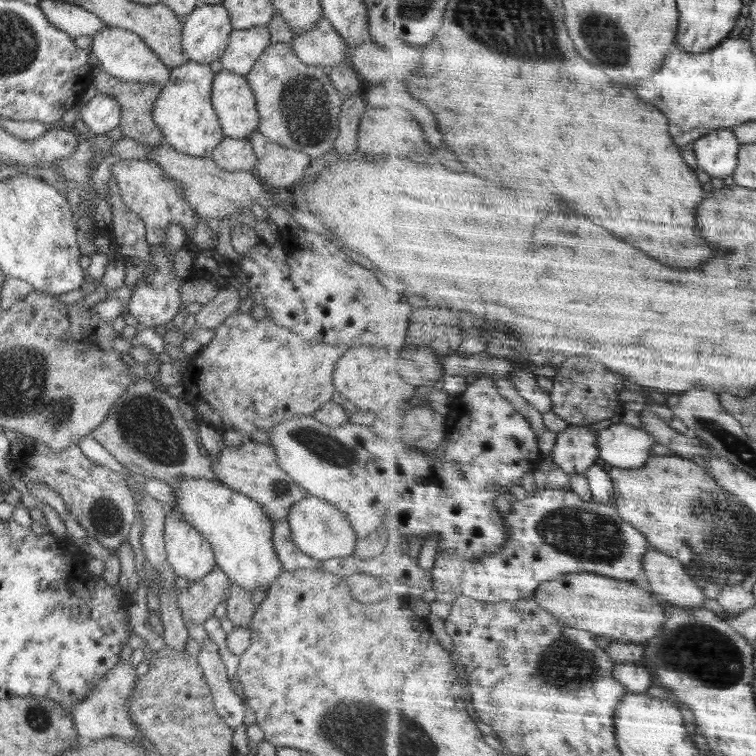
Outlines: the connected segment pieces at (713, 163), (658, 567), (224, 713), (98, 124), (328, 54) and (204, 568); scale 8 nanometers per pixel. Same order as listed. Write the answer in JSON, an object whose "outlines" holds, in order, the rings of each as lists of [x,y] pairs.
{"outlines":[[[[718,129],[694,145],[698,166],[711,177],[724,179],[737,171],[743,144],[733,129]]],[[[651,548],[645,556],[645,567],[643,581],[667,602],[686,607],[706,606],[708,593],[690,576],[680,559]]],[[[206,637],[198,653],[197,661],[202,667],[205,682],[208,684],[217,714],[235,729],[244,723],[248,709],[246,702],[231,688],[223,658],[218,652],[218,643]]],[[[98,93],[82,106],[80,117],[90,128],[90,136],[106,133],[120,124],[120,103],[114,97]]],[[[324,16],[308,32],[294,32],[290,45],[298,58],[310,66],[328,71],[332,66],[349,64],[351,48]]],[[[167,510],[163,535],[168,563],[178,576],[196,581],[214,570],[217,564],[210,541],[180,511]]]]}

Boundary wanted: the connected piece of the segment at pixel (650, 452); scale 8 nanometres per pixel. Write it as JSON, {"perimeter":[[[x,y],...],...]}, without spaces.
{"perimeter":[[[619,423],[598,431],[598,444],[604,461],[613,467],[631,469],[642,468],[654,457],[658,441],[645,428]]]}

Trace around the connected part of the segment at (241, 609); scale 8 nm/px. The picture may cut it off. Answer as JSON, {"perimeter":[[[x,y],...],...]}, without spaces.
{"perimeter":[[[231,583],[227,602],[227,617],[234,627],[249,629],[257,606],[264,600],[267,591],[260,588],[256,591],[244,590]]]}

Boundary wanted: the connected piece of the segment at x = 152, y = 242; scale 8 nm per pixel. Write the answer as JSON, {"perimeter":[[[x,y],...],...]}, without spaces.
{"perimeter":[[[121,158],[109,169],[109,174],[116,178],[122,201],[145,224],[145,242],[150,249],[160,247],[166,239],[166,231],[170,224],[180,226],[184,232],[192,233],[199,223],[199,215],[182,195],[182,185],[162,171],[162,166],[148,159]]]}

